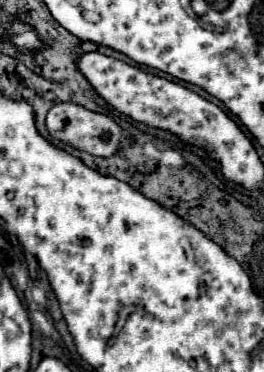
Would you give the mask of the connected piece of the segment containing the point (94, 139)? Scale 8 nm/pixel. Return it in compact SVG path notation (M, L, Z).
M55 104L49 112L47 112L47 118L45 118L45 126L51 134L53 140L57 142L65 142L77 150L83 150L87 154L93 154L93 156L113 156L119 148L119 142L123 138L123 130L119 124L115 124L109 116L103 116L103 114L97 114L97 112L91 112L83 106L77 106L77 104Z

